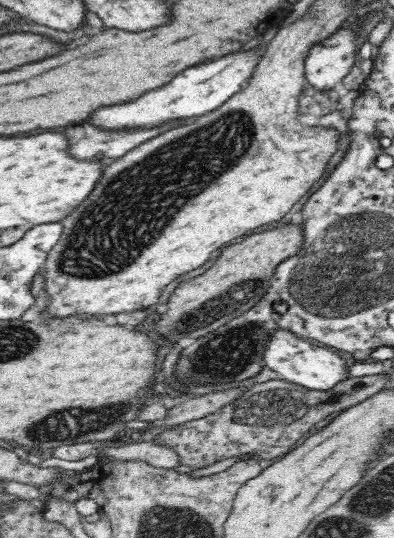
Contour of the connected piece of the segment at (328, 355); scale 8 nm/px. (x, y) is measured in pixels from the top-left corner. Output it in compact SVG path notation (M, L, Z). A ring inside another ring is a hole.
M279 328L271 332L269 345L263 352L265 366L269 366L283 378L284 381L295 385L301 385L309 390L331 390L339 382L349 378L345 359L339 357L337 353L329 352L328 349L314 346L307 340L295 336L290 330Z

